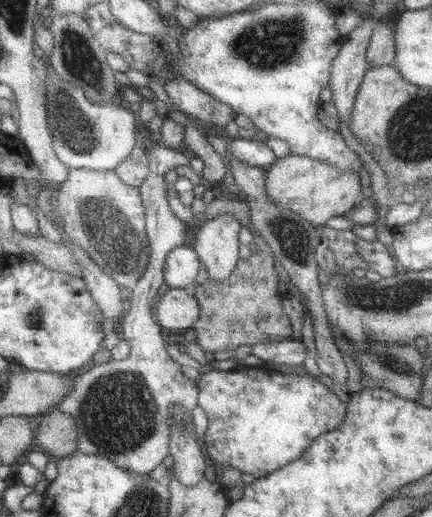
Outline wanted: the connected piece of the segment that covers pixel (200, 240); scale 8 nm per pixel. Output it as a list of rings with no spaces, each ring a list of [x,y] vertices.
[[[223,213],[217,218],[203,221],[196,229],[195,249],[207,268],[207,281],[225,280],[235,270],[241,260],[241,228],[243,223],[237,215]]]

